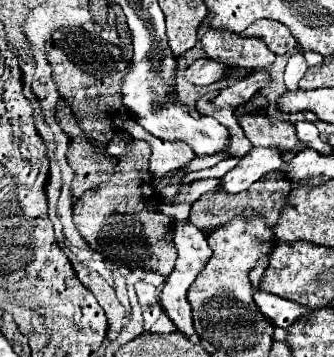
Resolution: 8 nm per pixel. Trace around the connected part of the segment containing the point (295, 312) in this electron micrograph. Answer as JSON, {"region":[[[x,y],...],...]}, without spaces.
{"region":[[[258,289],[254,293],[254,301],[256,301],[258,309],[262,309],[262,313],[266,317],[270,317],[270,321],[274,321],[276,327],[290,327],[296,319],[306,317],[306,315],[310,315],[310,313],[316,311],[312,307],[300,305],[296,301],[278,297],[278,295],[268,293],[268,291],[262,291],[262,289]]]}

